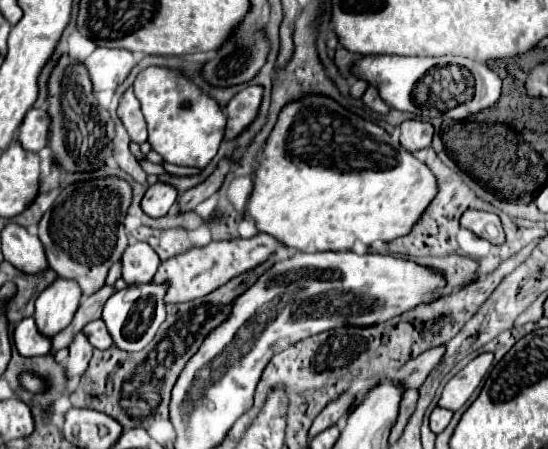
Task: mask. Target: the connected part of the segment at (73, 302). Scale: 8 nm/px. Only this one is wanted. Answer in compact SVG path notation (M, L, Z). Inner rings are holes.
M56 276L54 282L40 292L36 298L36 326L42 334L54 336L62 328L66 328L78 308L82 298L82 290L76 280Z

